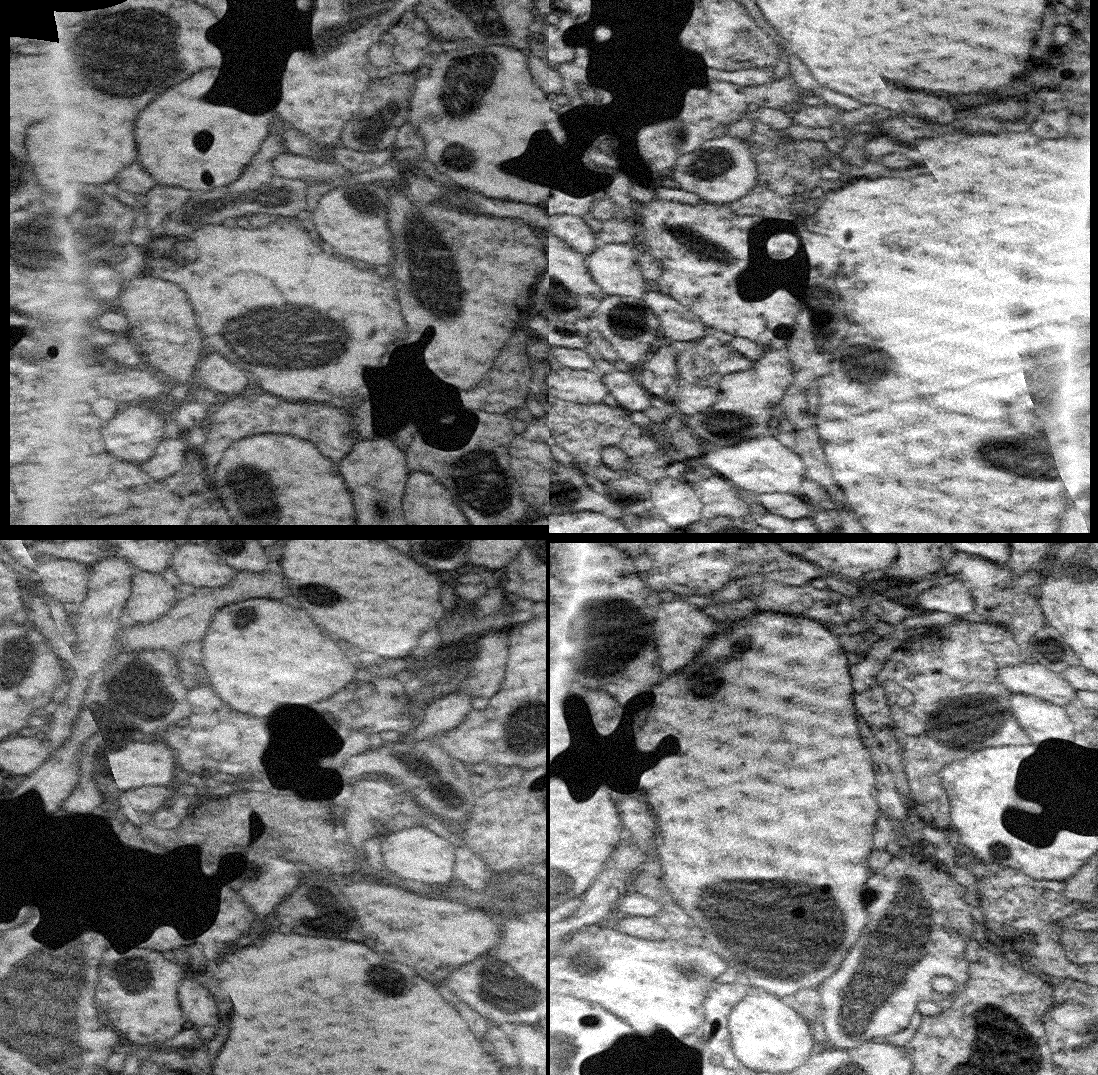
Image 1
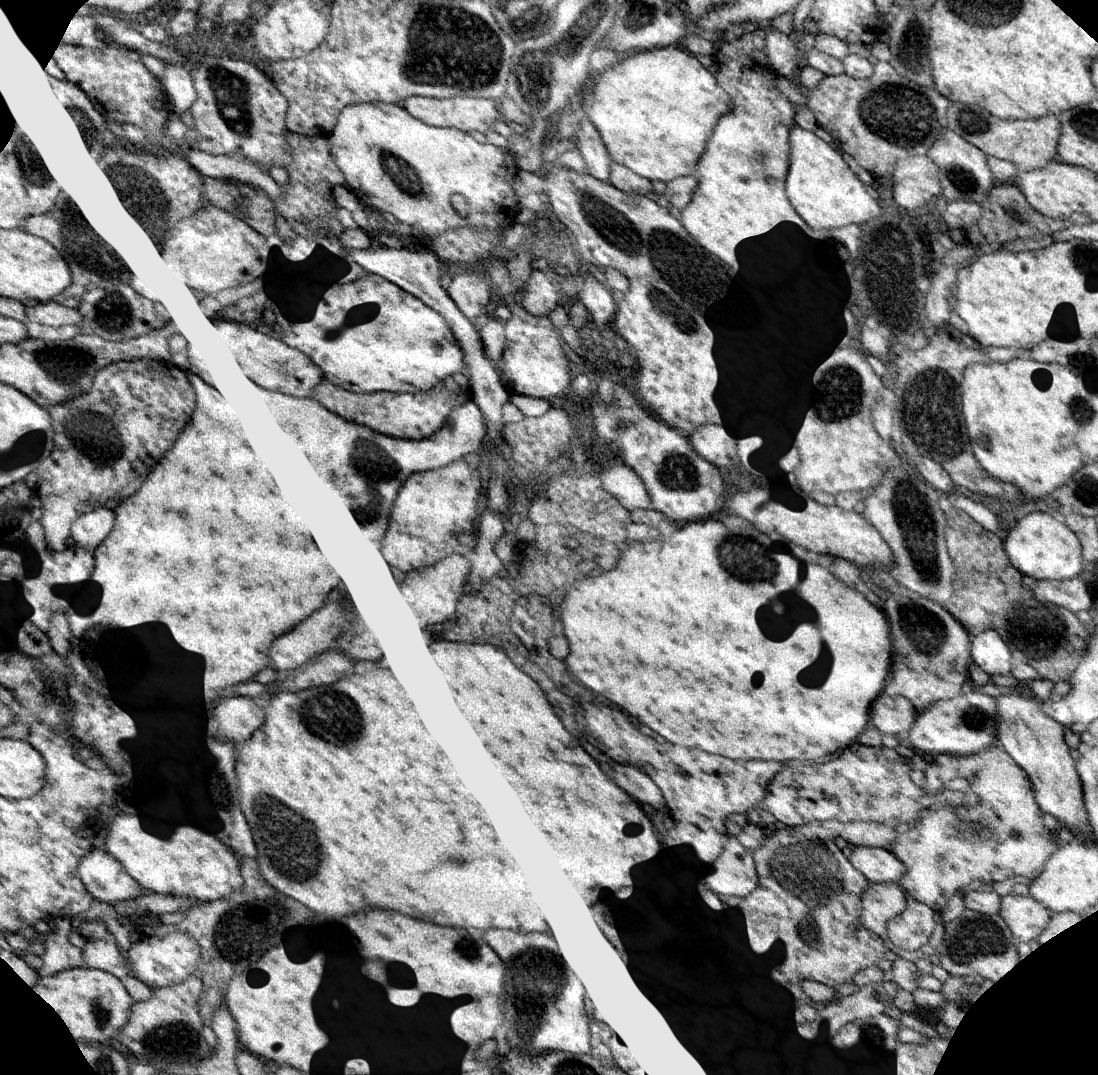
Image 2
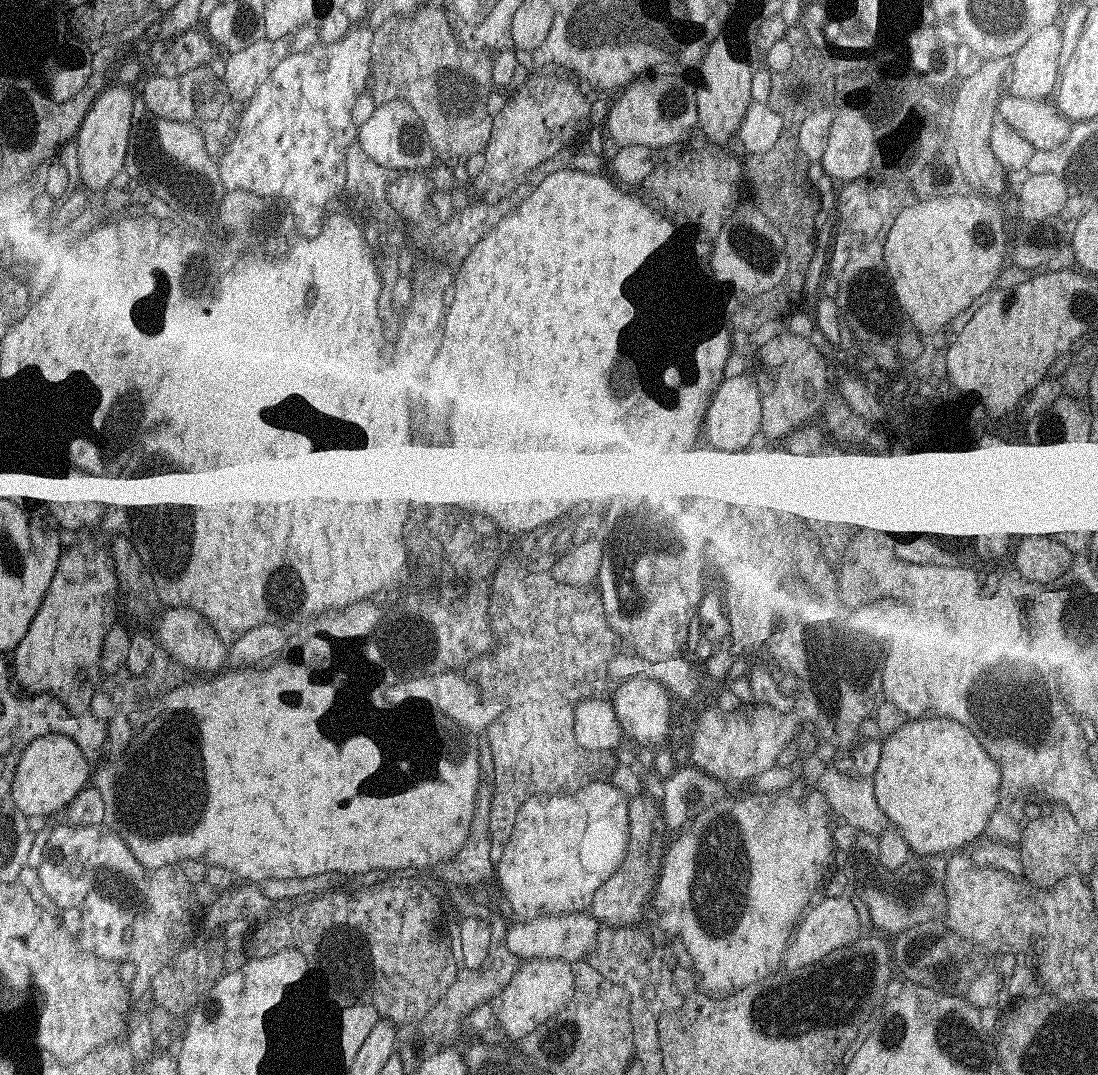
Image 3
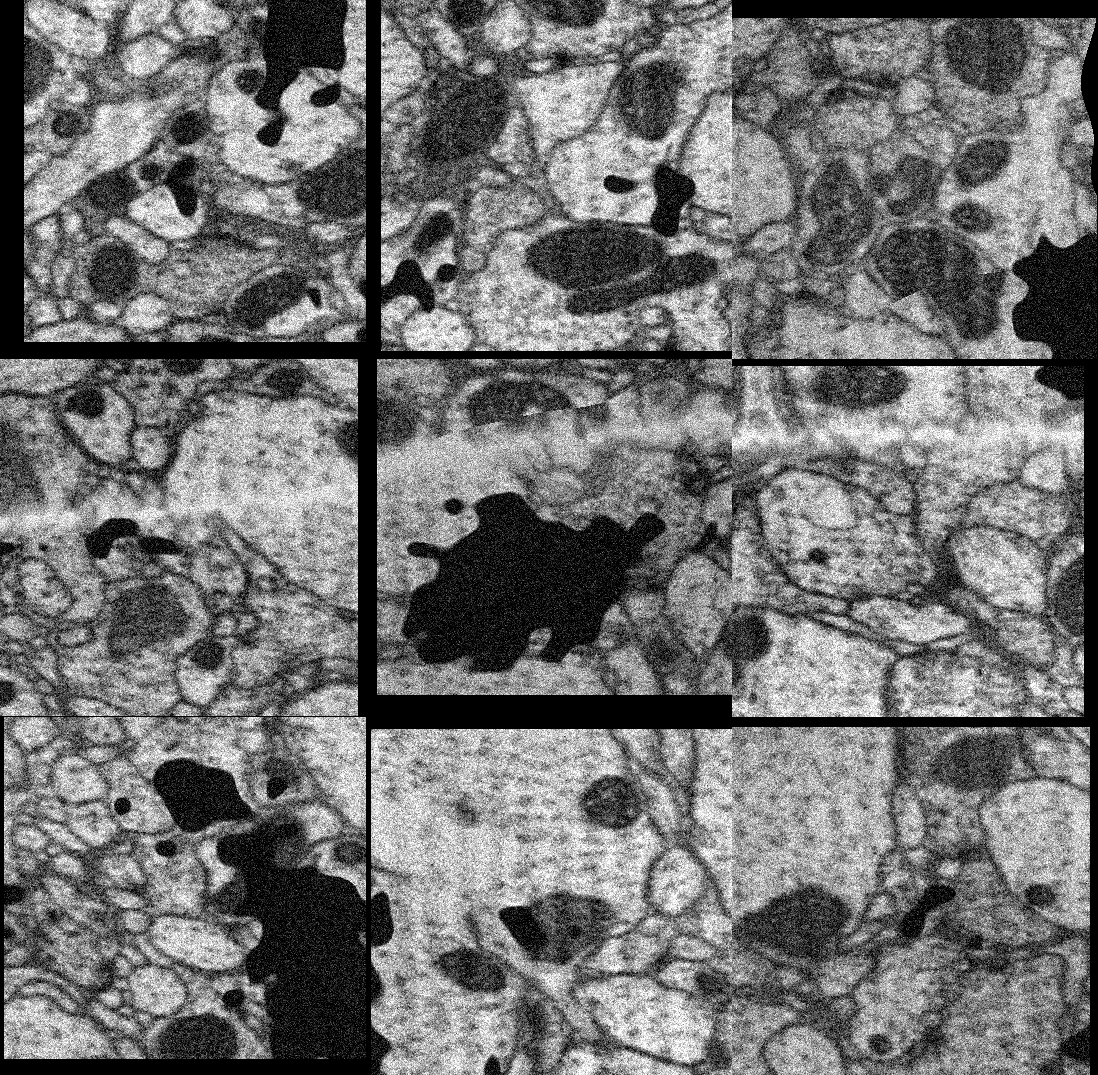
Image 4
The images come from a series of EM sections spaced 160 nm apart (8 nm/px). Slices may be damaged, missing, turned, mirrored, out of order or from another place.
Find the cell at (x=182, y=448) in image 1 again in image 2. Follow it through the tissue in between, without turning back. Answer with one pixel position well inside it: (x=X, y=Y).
(x=202, y=558)

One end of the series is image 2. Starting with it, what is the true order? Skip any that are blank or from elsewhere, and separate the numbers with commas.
2, 4, 3, 1

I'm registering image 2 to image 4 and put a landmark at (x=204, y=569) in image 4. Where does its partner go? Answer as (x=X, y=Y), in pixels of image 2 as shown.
(x=798, y=803)

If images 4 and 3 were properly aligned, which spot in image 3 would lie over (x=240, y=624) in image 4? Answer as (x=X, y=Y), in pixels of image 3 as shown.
(x=442, y=185)

